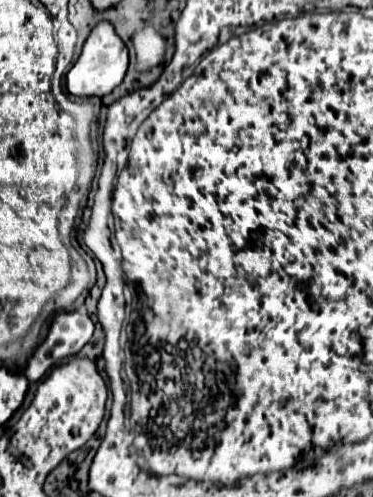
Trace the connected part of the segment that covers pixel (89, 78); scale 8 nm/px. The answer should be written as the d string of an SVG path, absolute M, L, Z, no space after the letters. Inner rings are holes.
M101 20L95 24L95 28L89 32L81 56L73 64L73 68L67 74L67 90L73 96L105 96L115 86L121 84L129 64L129 52L125 42L115 32L113 24L109 20Z

